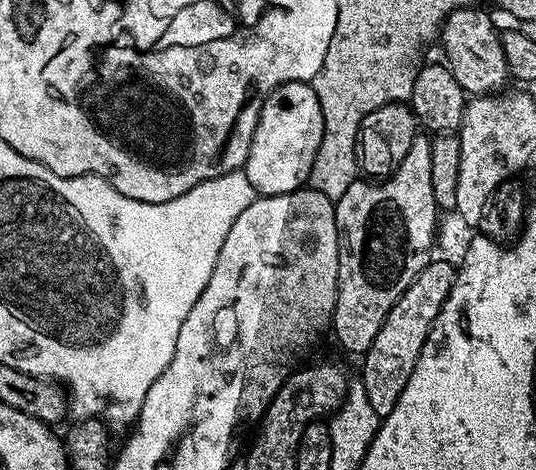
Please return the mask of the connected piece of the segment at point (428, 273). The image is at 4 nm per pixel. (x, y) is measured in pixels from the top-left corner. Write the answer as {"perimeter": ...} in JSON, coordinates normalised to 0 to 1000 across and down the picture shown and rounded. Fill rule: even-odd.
{"perimeter":[[[817,549],[799,553],[797,564],[778,583],[778,591],[771,591],[771,600],[763,600],[756,626],[748,626],[748,634],[741,634],[741,643],[733,643],[733,660],[726,660],[718,685],[711,685],[711,702],[703,702],[703,719],[696,719],[688,745],[675,751],[677,794],[674,794],[674,806],[681,821],[681,838],[688,847],[688,864],[696,864],[696,872],[703,872],[703,881],[711,889],[724,885],[733,872],[733,864],[741,864],[741,847],[748,847],[748,830],[756,830],[756,813],[763,813],[763,804],[771,796],[771,779],[778,779],[778,762],[785,762],[785,736],[793,736],[793,719],[800,711],[815,668],[823,660],[823,651],[830,651],[830,634],[838,634],[838,617],[849,598],[851,577],[851,564],[840,562],[834,553],[817,553]]]}

